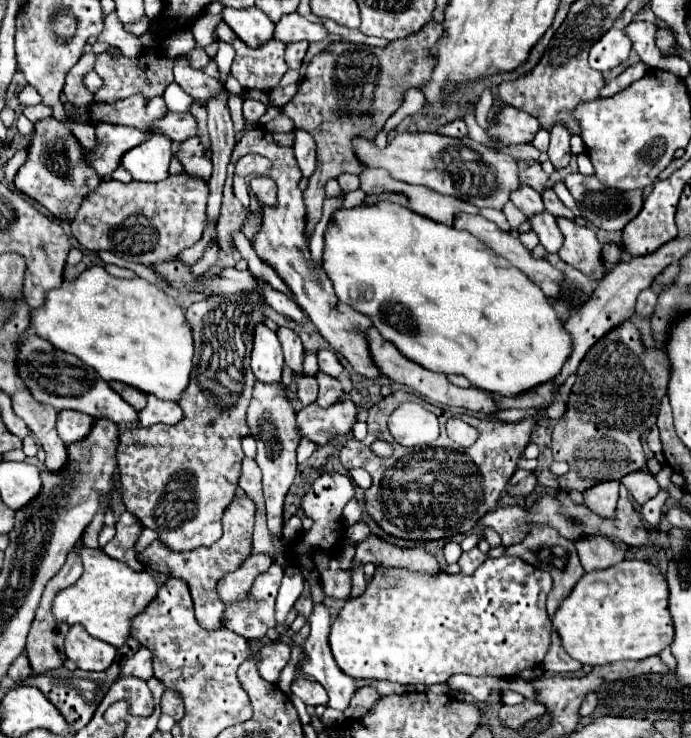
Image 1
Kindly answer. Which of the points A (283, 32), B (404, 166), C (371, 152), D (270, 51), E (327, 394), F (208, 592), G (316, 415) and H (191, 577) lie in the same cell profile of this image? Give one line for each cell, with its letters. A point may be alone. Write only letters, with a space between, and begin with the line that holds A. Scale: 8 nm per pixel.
A
B C
D
E
F H
G

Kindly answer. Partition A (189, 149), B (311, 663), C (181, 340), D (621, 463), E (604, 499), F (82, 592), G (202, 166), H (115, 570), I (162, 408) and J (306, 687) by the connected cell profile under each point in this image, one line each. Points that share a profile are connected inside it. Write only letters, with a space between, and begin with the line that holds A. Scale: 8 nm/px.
A G
B
C
D
E
F H
I
J

